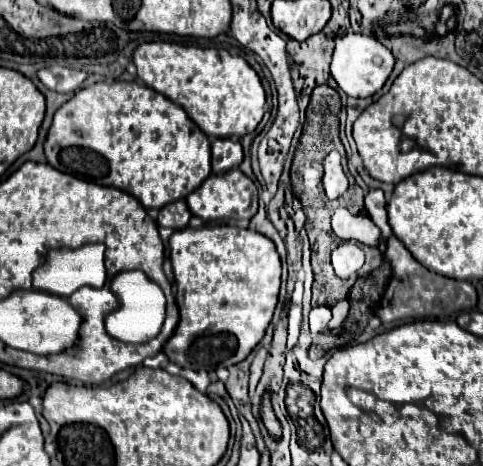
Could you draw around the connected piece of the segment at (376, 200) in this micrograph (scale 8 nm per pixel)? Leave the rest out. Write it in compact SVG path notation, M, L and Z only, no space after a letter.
M372 189L372 191L368 191L368 195L366 195L364 203L366 203L366 213L368 213L368 217L370 217L374 223L378 221L376 225L380 227L382 235L390 235L390 233L392 233L392 229L388 224L386 211L387 201L384 199L382 189Z

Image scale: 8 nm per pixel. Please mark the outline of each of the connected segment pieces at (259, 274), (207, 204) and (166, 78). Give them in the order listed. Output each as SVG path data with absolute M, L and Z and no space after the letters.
M186 227L172 233L170 259L180 321L170 341L164 343L166 357L174 365L194 371L212 371L244 361L262 341L278 303L280 257L274 243L252 229Z
M232 169L222 175L210 175L200 189L186 197L188 209L192 215L200 217L202 221L218 221L218 219L252 219L258 209L258 189L240 169Z
M164 41L142 43L132 57L138 79L180 105L208 137L232 137L252 133L264 115L266 95L256 71L226 49L202 49Z

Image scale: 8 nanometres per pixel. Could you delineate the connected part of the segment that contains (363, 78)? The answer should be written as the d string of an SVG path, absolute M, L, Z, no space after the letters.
M346 33L336 41L336 49L332 57L332 77L348 97L366 99L384 87L384 83L388 81L394 69L394 63L396 59L392 51L380 45L380 41L376 41L374 37L362 33Z

